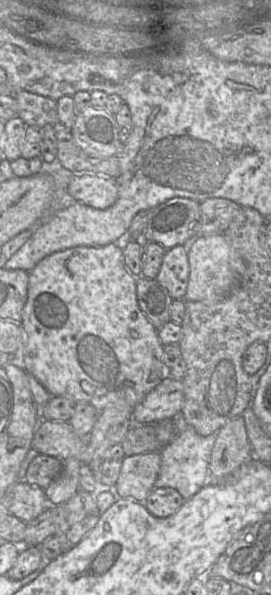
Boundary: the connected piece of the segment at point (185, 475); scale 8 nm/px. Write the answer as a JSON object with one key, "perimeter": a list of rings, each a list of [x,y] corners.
{"perimeter":[[[183,426],[181,433],[159,452],[162,465],[154,487],[174,488],[184,500],[193,497],[210,481],[209,462],[215,440],[216,434],[201,436],[192,427]]]}

